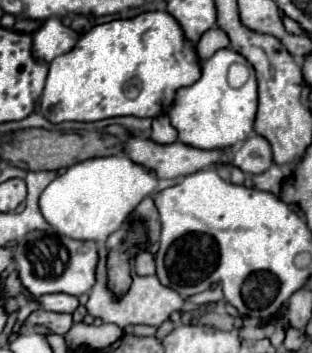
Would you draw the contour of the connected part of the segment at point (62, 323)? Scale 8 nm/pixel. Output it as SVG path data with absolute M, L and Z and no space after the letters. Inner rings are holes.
M34 310L26 318L24 326L36 326L36 324L46 326L48 330L52 330L56 334L66 334L72 326L72 316L70 314L58 314L58 312L46 312L46 310Z

